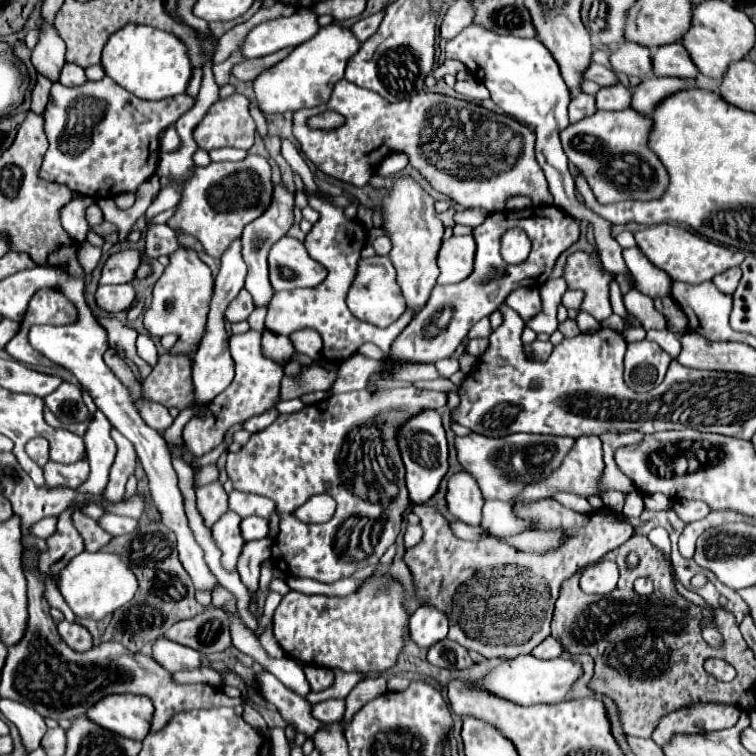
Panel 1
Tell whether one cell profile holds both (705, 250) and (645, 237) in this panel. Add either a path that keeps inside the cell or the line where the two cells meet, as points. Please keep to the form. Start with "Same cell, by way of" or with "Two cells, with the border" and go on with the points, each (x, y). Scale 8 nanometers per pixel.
Same cell, by way of (675, 248)

